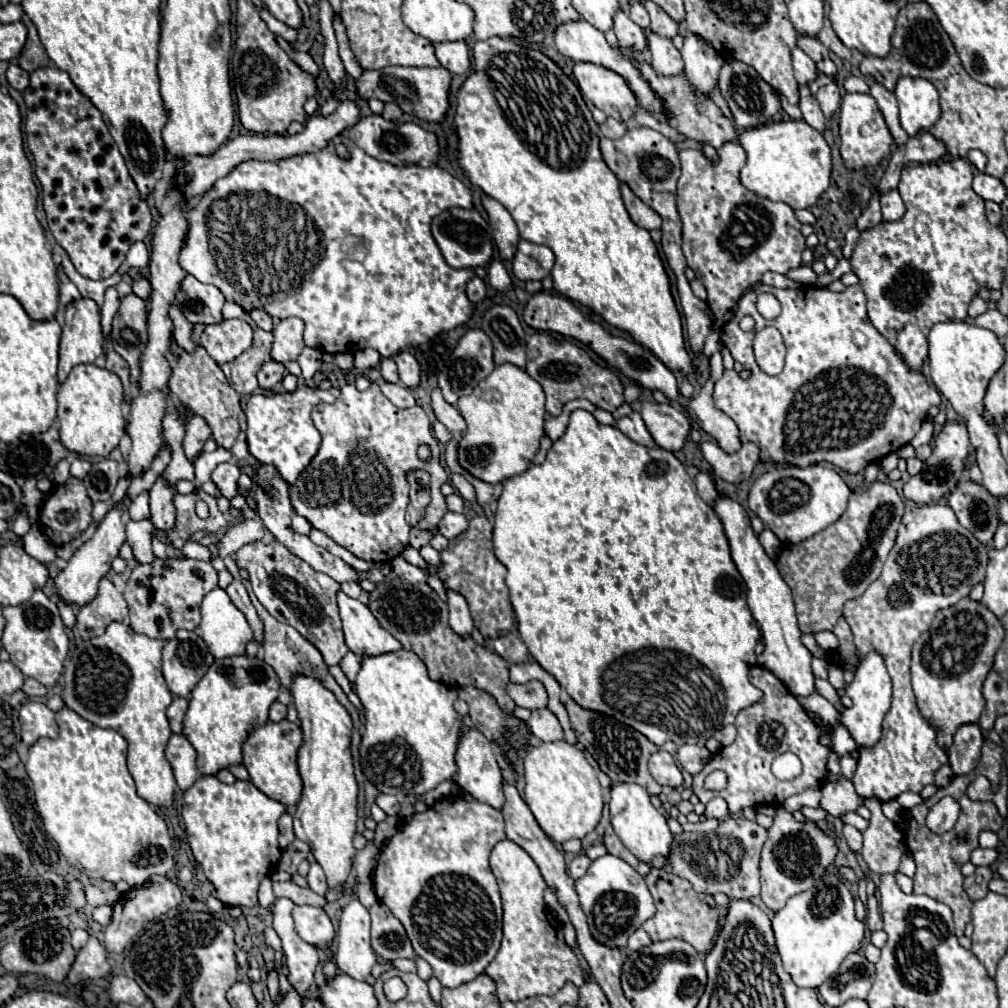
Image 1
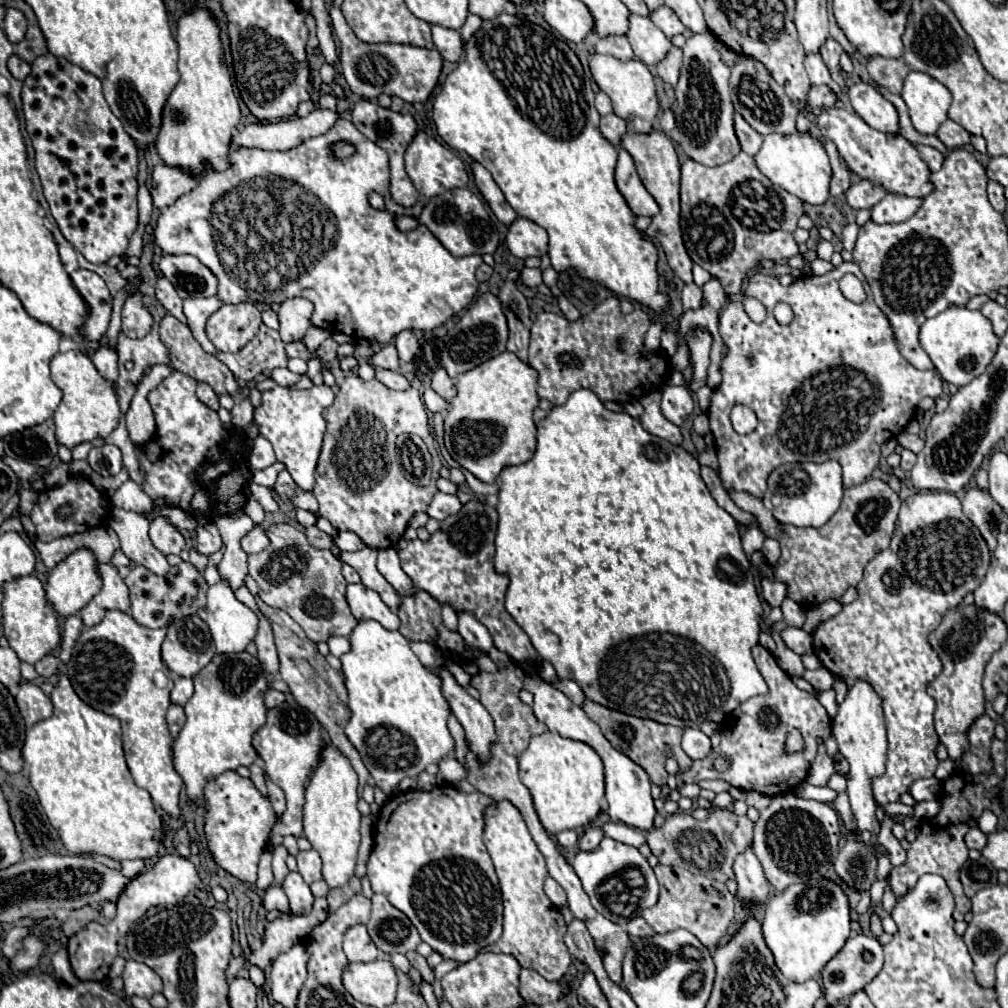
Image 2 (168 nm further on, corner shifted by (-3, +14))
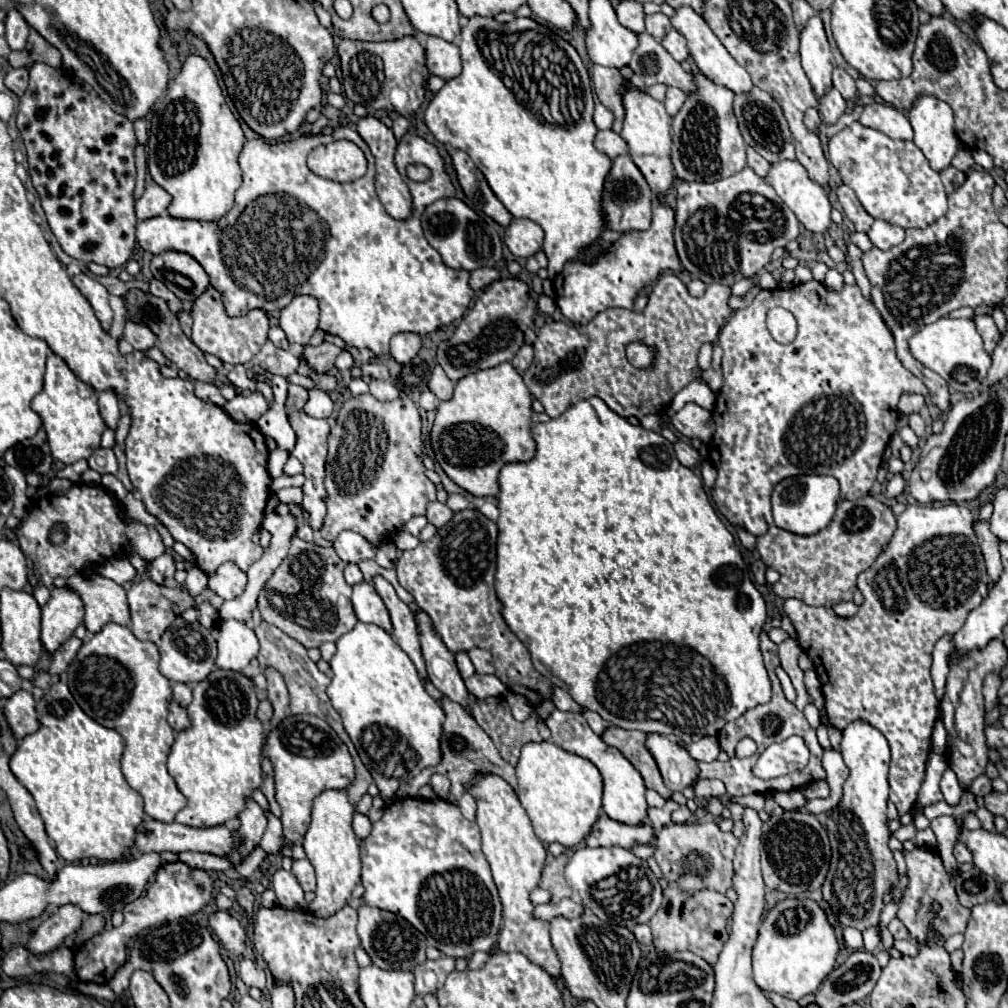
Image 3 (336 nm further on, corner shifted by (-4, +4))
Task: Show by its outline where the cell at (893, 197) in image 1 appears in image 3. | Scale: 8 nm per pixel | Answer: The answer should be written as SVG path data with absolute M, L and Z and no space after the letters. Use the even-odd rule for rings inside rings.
M876 220L868 232L872 244L880 250L890 250L894 246L898 246L904 240L904 230L900 226L892 226L888 222Z

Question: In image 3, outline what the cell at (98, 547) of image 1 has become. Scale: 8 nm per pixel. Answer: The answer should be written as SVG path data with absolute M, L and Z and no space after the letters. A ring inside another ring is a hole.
M54 588L48 604L42 608L40 640L48 654L66 642L84 618L84 604L70 588Z

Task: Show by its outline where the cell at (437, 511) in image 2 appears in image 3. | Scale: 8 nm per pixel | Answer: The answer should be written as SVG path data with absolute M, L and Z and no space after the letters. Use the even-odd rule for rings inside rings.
M430 502L430 506L426 508L426 518L428 522L432 522L436 528L444 526L450 518L452 518L452 510L446 504L440 502Z

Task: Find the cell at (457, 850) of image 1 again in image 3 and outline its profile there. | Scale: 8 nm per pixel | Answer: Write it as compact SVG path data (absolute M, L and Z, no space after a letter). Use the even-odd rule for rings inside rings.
M404 798L404 800L396 800L390 806L384 808L384 816L372 824L372 832L368 838L360 840L360 856L362 856L362 886L364 886L364 904L368 906L376 906L380 910L388 910L394 912L402 918L406 918L414 928L418 928L430 946L442 950L446 956L452 958L462 958L466 954L472 954L476 950L488 950L496 940L498 940L498 932L500 932L500 924L502 924L502 904L500 904L500 896L498 890L494 886L492 874L490 874L490 866L480 850L480 830L476 826L476 822L470 822L462 816L460 808L452 802L446 800L422 800L422 798Z

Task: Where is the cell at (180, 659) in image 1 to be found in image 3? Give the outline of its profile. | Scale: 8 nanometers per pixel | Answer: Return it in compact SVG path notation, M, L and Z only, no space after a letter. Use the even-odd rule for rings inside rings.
M178 616L162 634L162 640L158 644L160 650L160 672L174 682L184 682L184 684L196 684L204 680L216 664L216 640L198 622L190 624L182 616Z

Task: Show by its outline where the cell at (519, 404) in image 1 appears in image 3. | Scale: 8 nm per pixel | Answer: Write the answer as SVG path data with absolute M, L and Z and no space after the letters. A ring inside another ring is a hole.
M510 362L494 366L490 370L478 370L478 374L468 374L460 378L454 396L444 400L436 408L434 426L430 432L432 450L436 462L448 474L448 478L458 484L462 490L472 496L496 496L496 478L504 464L508 462L526 462L536 454L536 442L530 434L530 414L532 414L532 396Z

